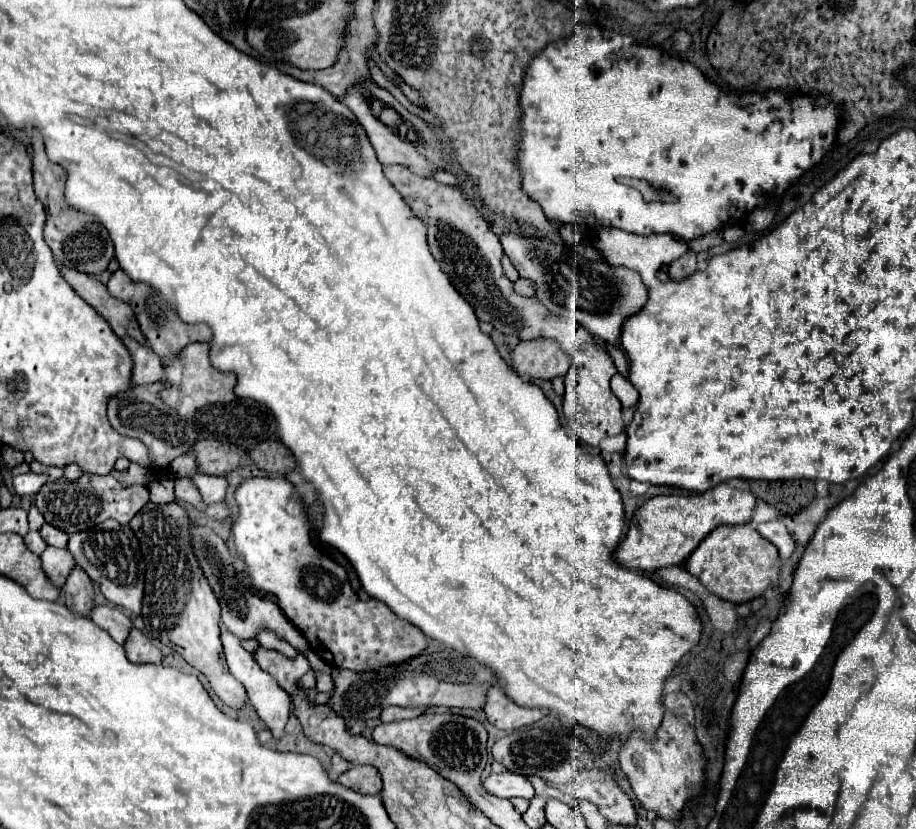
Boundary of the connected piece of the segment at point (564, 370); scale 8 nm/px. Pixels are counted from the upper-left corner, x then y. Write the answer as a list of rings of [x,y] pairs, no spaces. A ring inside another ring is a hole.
[[[536,338],[520,342],[510,352],[510,366],[522,378],[554,380],[556,376],[564,378],[568,374],[570,360],[554,340]]]

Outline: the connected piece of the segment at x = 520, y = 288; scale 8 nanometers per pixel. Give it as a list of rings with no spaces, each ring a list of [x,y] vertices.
[[[520,278],[520,280],[514,282],[514,290],[516,290],[518,294],[522,294],[522,296],[534,296],[534,294],[536,294],[536,284],[534,284],[532,280]]]

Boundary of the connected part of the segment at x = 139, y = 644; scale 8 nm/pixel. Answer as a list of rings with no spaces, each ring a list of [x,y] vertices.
[[[132,628],[126,644],[126,656],[130,662],[154,662],[154,664],[160,664],[162,662],[162,652],[138,630],[138,628]]]

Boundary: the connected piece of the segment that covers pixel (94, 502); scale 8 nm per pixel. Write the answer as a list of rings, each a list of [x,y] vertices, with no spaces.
[[[82,474],[78,480],[68,482],[64,478],[56,480],[56,482],[46,482],[40,492],[36,494],[34,504],[38,506],[38,510],[44,514],[46,522],[64,530],[66,534],[72,532],[80,532],[80,530],[88,530],[108,518],[120,522],[120,524],[128,524],[132,520],[132,516],[148,502],[148,490],[144,486],[130,486],[130,488],[122,488],[120,482],[112,476],[98,476],[98,474]]]

